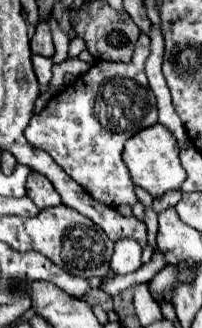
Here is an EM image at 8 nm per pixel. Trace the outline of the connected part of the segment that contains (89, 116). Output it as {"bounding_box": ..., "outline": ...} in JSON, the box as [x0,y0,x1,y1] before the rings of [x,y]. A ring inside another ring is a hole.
{"bounding_box":[24,34,158,206],"outline":[[[140,34],[134,56],[128,64],[98,60],[92,68],[64,86],[42,112],[34,114],[28,128],[24,130],[26,140],[34,148],[46,150],[58,166],[66,170],[92,198],[106,206],[134,206],[138,196],[130,174],[122,162],[124,144],[144,128],[158,122],[156,98],[148,86],[144,62],[150,56],[150,38]]]}

